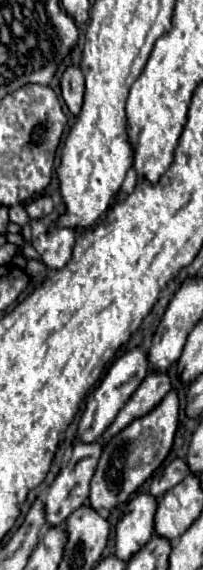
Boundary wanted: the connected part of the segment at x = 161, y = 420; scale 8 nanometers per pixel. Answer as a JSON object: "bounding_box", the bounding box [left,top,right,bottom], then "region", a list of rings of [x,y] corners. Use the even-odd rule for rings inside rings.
{"bounding_box":[90,392,178,510],"region":[[[170,392],[150,414],[134,420],[120,434],[116,434],[102,450],[100,464],[90,482],[90,506],[94,510],[112,510],[124,504],[132,492],[136,492],[152,472],[164,462],[172,448],[174,432],[178,426],[178,396]]]}

